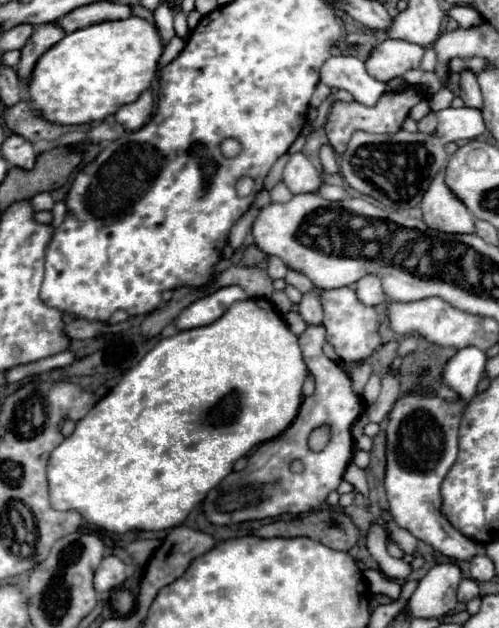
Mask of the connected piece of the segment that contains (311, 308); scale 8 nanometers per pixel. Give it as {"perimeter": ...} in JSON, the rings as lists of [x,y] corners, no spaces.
{"perimeter":[[[320,289],[304,295],[298,305],[298,313],[306,321],[306,325],[320,325],[322,323],[322,307],[320,307],[318,293],[320,293]]]}

